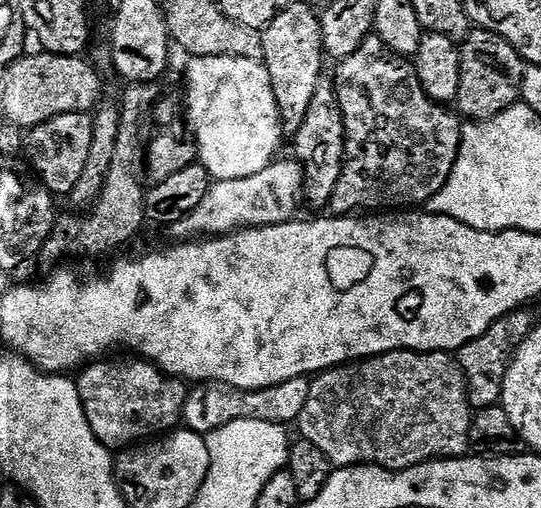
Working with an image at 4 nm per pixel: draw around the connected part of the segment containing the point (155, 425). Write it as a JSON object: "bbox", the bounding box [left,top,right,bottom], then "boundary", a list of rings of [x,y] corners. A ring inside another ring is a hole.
{"bbox":[77,358,189,450],"boundary":[[[100,358],[88,363],[78,373],[80,376],[77,376],[81,406],[85,410],[85,418],[96,438],[108,450],[122,450],[136,442],[147,442],[152,438],[162,437],[164,434],[178,429],[183,419],[183,407],[189,391],[188,385],[182,379],[166,376],[150,360],[142,358],[131,358],[135,360],[111,359]]]}

